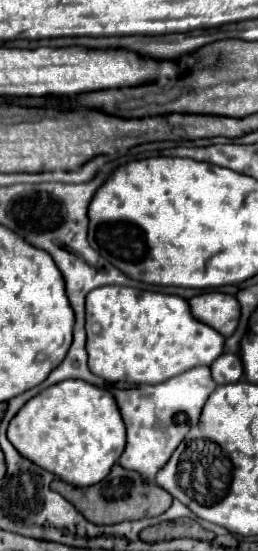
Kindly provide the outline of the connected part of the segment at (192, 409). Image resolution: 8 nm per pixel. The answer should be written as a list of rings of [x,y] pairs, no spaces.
[[[196,366],[184,374],[178,374],[162,384],[154,386],[122,386],[120,382],[108,384],[106,390],[116,398],[124,424],[128,426],[128,444],[122,452],[118,464],[128,470],[136,470],[146,482],[154,482],[156,472],[166,464],[176,446],[188,434],[188,430],[198,422],[202,406],[208,396],[216,390],[216,382],[208,372],[208,366]]]

